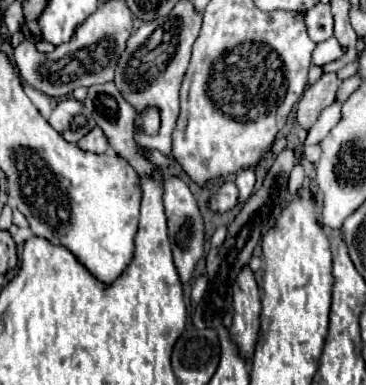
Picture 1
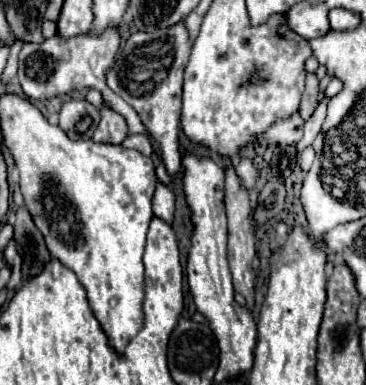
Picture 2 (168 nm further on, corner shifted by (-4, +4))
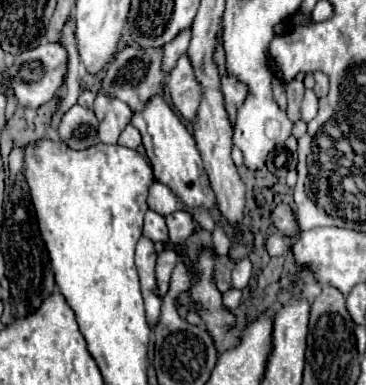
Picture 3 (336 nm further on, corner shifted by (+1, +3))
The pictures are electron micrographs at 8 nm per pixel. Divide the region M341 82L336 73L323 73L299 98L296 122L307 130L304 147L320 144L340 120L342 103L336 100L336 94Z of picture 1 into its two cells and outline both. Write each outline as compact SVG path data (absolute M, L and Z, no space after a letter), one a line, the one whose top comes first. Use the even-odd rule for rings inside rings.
M334 72L323 73L313 85L308 84L296 104L296 122L305 130L311 128L322 109L335 102L342 80Z
M339 100L322 109L319 117L316 117L315 123L307 130L307 137L303 141L304 147L320 144L323 138L337 125L340 120L342 103Z

